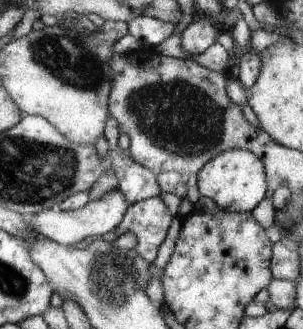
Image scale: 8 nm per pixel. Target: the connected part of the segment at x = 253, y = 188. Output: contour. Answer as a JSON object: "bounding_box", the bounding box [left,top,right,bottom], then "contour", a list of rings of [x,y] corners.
{"bounding_box":[197,148,267,213],"contour":[[[232,148],[217,155],[211,162],[197,173],[197,186],[202,197],[212,199],[218,208],[227,212],[248,213],[256,210],[267,195],[265,185],[264,161],[260,157],[249,153],[248,150]]]}

